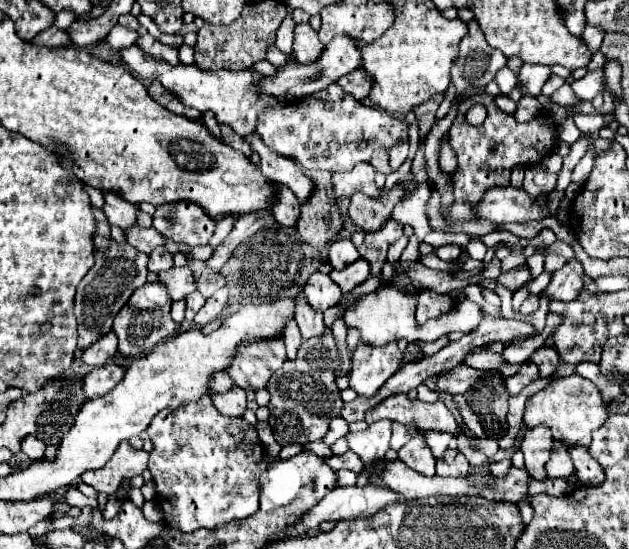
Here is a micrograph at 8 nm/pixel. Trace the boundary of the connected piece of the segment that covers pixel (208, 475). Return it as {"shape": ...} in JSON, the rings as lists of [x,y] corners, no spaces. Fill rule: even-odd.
{"shape":[[[210,394],[182,404],[174,412],[158,412],[146,432],[154,444],[148,470],[168,524],[182,532],[194,532],[198,528],[224,526],[258,510],[260,474],[276,458],[264,452],[254,426],[244,418],[222,416],[214,408]]]}

